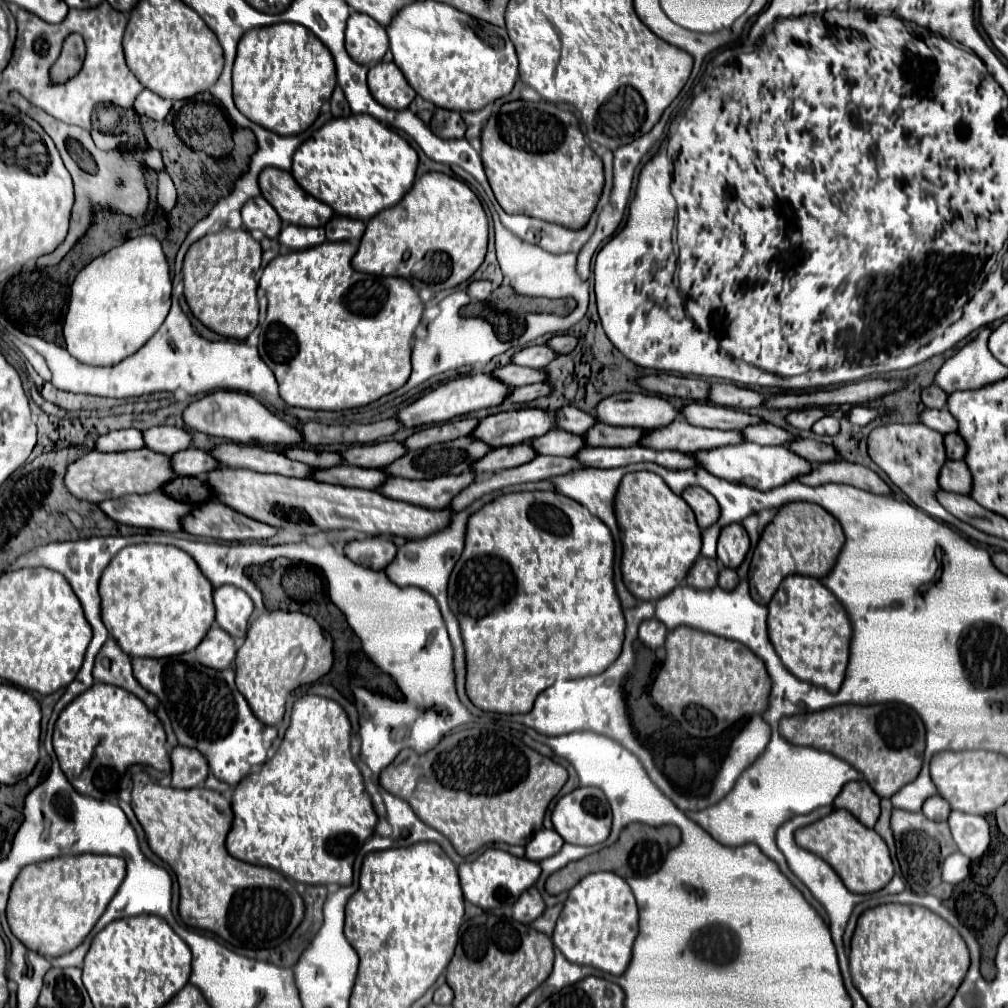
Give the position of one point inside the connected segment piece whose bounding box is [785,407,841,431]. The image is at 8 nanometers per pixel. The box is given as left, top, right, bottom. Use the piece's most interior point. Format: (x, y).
(802, 418)

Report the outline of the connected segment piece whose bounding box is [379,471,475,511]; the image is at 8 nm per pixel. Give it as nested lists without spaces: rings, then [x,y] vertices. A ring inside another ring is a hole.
[[[467,471],[461,475],[443,475],[427,481],[411,481],[411,479],[401,479],[401,477],[391,477],[383,487],[379,487],[379,493],[411,503],[417,507],[431,507],[431,509],[445,509],[447,503],[467,485],[475,481],[475,473]]]

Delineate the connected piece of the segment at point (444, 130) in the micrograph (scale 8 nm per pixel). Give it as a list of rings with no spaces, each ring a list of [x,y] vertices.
[[[435,109],[435,115],[429,123],[431,129],[437,131],[439,137],[443,139],[455,139],[465,135],[465,123],[459,117],[457,111],[445,111],[445,109]]]

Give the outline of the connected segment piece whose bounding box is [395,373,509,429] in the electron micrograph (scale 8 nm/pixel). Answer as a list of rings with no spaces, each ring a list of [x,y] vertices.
[[[473,373],[473,375],[457,377],[445,385],[439,385],[437,389],[429,391],[427,395],[419,397],[417,401],[413,401],[405,409],[401,409],[395,415],[395,419],[405,429],[415,429],[421,425],[431,425],[431,423],[445,423],[445,421],[451,421],[465,413],[471,413],[471,411],[477,411],[477,409],[483,409],[489,405],[499,405],[499,403],[503,403],[507,393],[509,393],[509,387],[503,385],[501,381],[493,379],[489,373]]]

